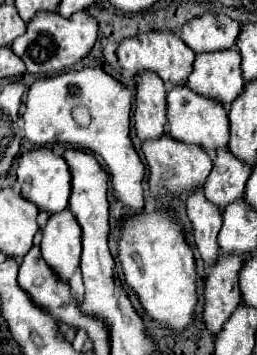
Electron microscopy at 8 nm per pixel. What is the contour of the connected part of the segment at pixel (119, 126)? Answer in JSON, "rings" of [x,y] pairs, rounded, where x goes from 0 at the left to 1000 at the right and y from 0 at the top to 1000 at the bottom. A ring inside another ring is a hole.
{"rings":[[[319,192],[132,231],[109,259],[93,321],[93,372],[109,400],[156,411],[288,411],[405,445],[436,496],[444,552],[467,569],[467,631],[482,614],[553,603],[560,592],[553,507],[568,468],[506,400],[506,304],[514,259],[498,248],[389,192]]]}

